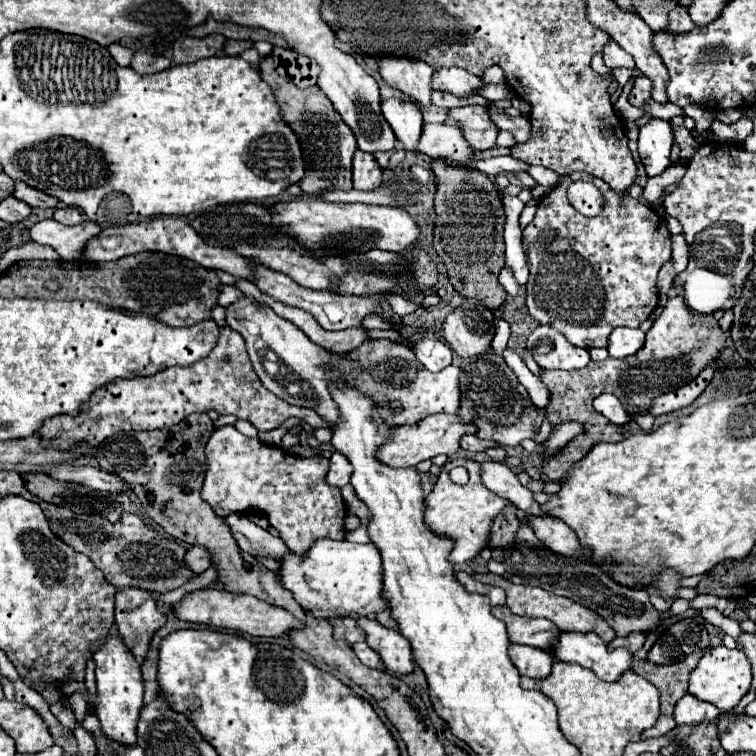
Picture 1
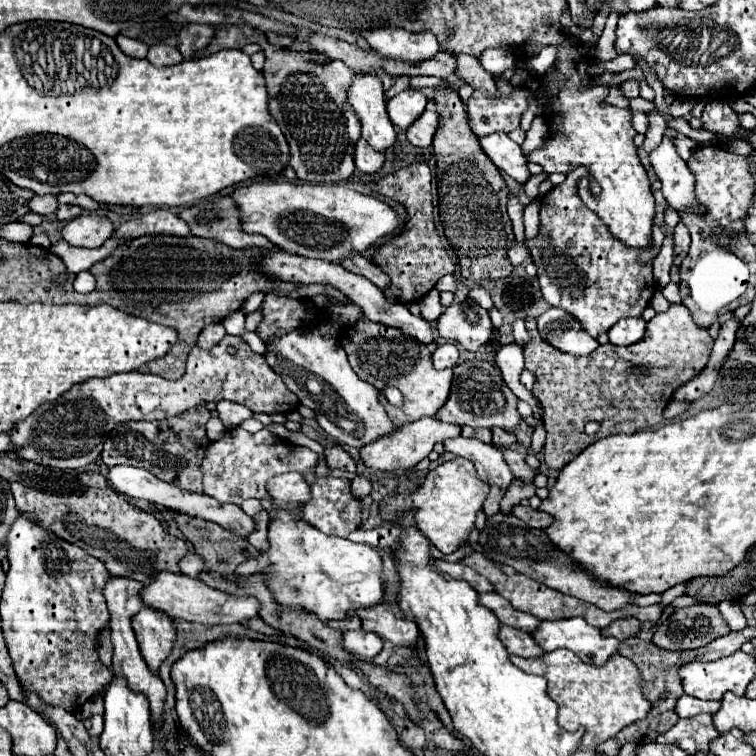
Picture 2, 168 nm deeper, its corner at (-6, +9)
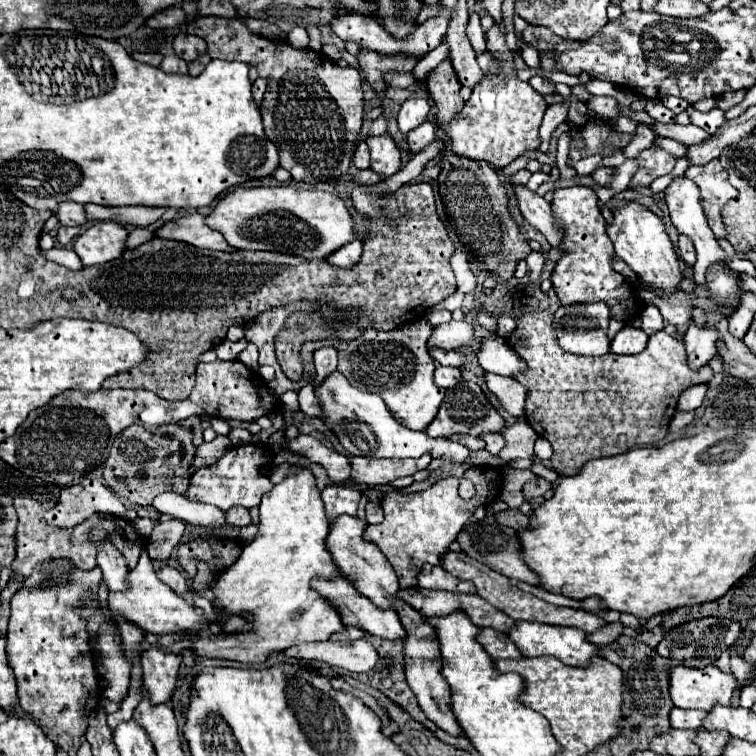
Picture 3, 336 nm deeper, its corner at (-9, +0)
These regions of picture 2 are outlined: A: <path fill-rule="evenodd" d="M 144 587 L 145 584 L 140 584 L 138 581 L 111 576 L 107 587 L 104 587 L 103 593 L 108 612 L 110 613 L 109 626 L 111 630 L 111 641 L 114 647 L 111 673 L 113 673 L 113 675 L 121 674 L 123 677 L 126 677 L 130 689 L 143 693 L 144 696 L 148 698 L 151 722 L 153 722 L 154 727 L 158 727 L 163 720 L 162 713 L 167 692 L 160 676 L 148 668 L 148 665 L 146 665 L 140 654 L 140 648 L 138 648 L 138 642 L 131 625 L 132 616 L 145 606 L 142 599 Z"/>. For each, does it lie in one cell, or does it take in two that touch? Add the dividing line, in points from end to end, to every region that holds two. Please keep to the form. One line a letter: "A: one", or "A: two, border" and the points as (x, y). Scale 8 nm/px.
A: one

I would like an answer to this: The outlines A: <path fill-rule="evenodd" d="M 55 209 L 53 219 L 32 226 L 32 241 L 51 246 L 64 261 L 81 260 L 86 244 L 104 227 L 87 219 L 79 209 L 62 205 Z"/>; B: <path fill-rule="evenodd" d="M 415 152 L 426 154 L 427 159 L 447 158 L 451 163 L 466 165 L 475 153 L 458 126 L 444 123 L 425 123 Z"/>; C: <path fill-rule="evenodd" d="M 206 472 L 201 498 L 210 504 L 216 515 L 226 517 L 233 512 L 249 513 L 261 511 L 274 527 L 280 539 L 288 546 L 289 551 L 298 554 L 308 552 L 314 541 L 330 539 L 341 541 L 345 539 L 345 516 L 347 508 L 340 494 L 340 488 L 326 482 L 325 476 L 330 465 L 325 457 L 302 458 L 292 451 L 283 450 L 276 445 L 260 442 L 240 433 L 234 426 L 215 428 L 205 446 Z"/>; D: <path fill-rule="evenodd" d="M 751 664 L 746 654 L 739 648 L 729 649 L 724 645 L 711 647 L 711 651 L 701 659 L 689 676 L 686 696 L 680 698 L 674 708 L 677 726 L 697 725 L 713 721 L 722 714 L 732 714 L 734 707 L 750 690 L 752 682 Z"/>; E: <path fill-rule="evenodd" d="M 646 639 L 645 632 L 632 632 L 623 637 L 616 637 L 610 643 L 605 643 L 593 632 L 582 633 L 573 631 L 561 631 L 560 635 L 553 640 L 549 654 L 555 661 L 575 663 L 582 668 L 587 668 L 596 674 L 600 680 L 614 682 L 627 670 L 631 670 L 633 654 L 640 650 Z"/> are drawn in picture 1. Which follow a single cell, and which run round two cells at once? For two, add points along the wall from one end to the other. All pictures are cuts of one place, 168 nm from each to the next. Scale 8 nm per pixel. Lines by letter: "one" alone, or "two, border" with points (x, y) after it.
A: two, border (86, 218), (80, 223), (73, 225), (64, 224), (52, 219)
B: one
C: one
D: two, border (687, 693), (708, 701), (722, 713)
E: two, border (607, 643), (606, 645), (610, 649), (620, 646), (632, 655)

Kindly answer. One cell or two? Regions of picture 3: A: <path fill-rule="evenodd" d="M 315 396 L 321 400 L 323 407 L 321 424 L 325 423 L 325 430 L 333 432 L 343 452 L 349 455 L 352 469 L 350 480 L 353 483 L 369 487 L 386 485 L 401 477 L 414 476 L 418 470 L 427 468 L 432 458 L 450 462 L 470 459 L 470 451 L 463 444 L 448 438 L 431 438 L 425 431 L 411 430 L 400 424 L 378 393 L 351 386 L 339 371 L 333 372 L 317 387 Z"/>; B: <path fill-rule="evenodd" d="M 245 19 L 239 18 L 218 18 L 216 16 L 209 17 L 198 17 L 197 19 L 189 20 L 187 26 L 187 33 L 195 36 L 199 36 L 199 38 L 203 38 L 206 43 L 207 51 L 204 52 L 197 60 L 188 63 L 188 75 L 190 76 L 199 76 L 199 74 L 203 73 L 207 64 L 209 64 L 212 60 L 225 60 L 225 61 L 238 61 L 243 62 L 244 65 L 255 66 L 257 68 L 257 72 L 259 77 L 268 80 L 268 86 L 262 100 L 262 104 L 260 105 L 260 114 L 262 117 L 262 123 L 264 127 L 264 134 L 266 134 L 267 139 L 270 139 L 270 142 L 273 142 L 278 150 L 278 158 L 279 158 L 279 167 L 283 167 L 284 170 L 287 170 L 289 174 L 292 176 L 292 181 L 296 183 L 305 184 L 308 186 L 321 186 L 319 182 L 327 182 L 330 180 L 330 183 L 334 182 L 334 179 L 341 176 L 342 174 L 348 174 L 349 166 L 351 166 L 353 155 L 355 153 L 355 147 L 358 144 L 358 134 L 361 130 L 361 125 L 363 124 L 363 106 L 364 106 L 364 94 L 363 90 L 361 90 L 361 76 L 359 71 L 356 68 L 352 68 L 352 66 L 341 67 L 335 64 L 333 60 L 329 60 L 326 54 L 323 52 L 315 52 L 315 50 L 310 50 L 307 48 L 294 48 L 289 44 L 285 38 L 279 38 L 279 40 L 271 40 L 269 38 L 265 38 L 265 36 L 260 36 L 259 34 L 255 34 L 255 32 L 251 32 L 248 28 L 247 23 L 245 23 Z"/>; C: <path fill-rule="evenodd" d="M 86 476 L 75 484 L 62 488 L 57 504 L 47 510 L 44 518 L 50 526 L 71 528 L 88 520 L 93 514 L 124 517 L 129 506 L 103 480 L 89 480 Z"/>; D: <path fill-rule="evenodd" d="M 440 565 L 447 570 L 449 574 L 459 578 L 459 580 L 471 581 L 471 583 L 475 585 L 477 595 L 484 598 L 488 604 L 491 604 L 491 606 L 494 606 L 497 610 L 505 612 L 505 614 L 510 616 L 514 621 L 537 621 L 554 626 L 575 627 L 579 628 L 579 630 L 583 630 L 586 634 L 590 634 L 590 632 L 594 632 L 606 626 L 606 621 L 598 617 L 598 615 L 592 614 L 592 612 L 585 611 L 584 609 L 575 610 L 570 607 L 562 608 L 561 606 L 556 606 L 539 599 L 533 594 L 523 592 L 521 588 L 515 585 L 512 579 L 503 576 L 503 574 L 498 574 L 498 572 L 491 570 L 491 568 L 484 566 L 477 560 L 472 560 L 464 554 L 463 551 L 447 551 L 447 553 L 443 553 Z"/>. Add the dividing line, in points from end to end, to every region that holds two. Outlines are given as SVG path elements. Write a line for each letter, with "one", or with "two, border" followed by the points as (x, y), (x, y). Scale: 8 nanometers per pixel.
A: two, border (349, 457), (362, 455), (378, 458), (416, 458), (424, 453), (432, 457)
B: one
C: one
D: one

